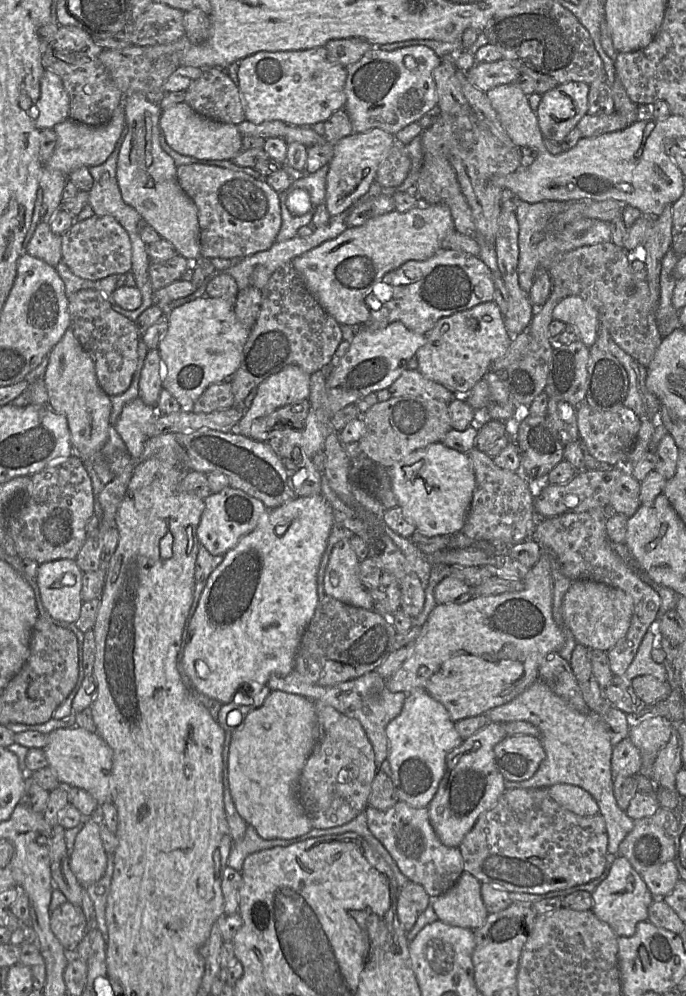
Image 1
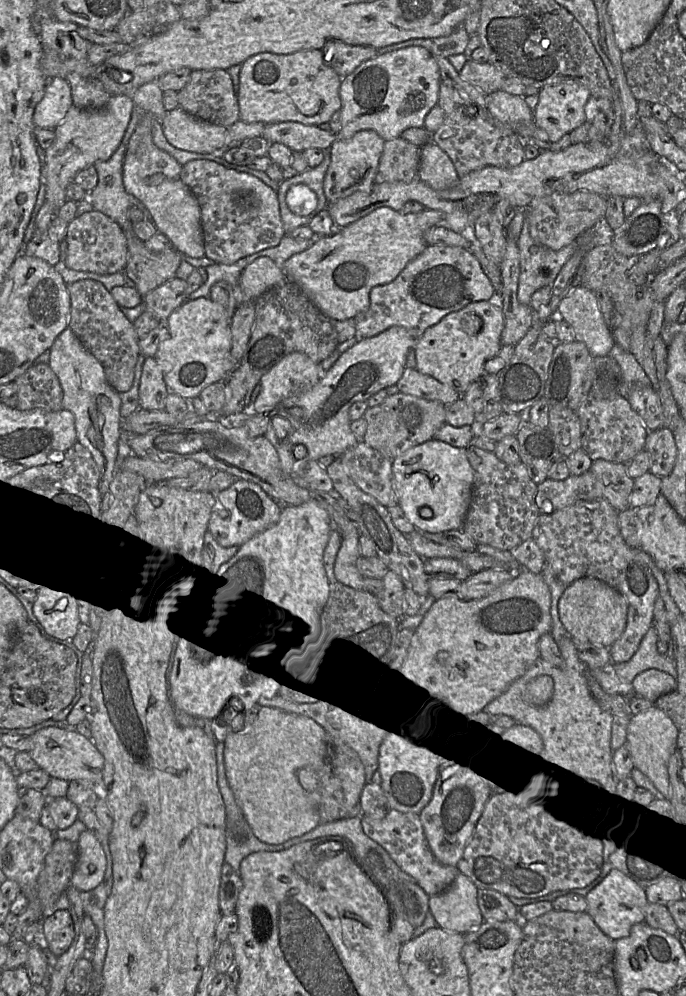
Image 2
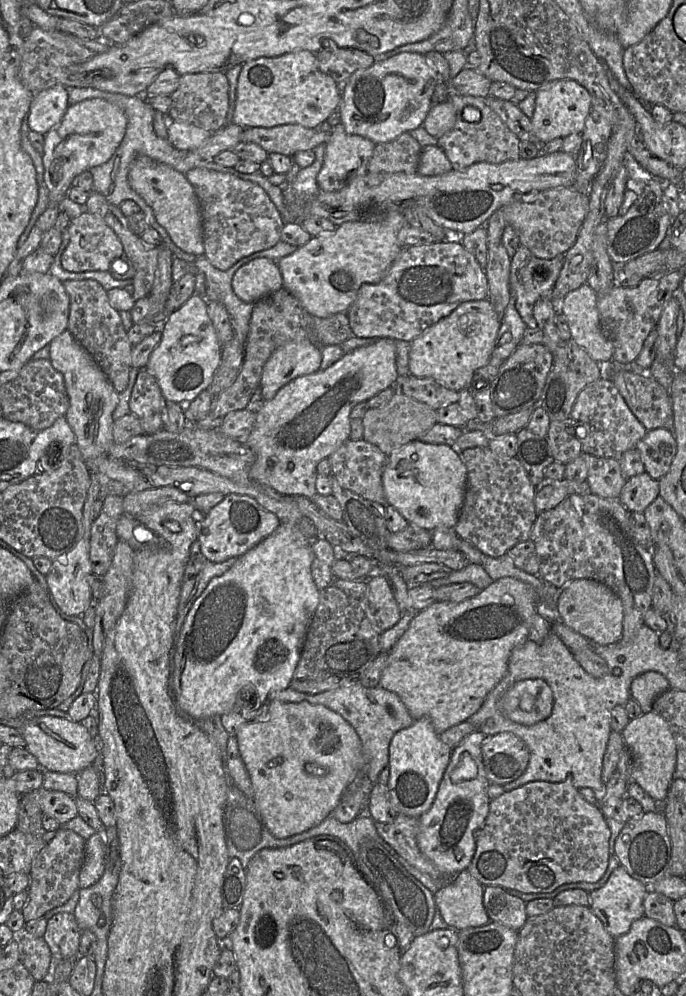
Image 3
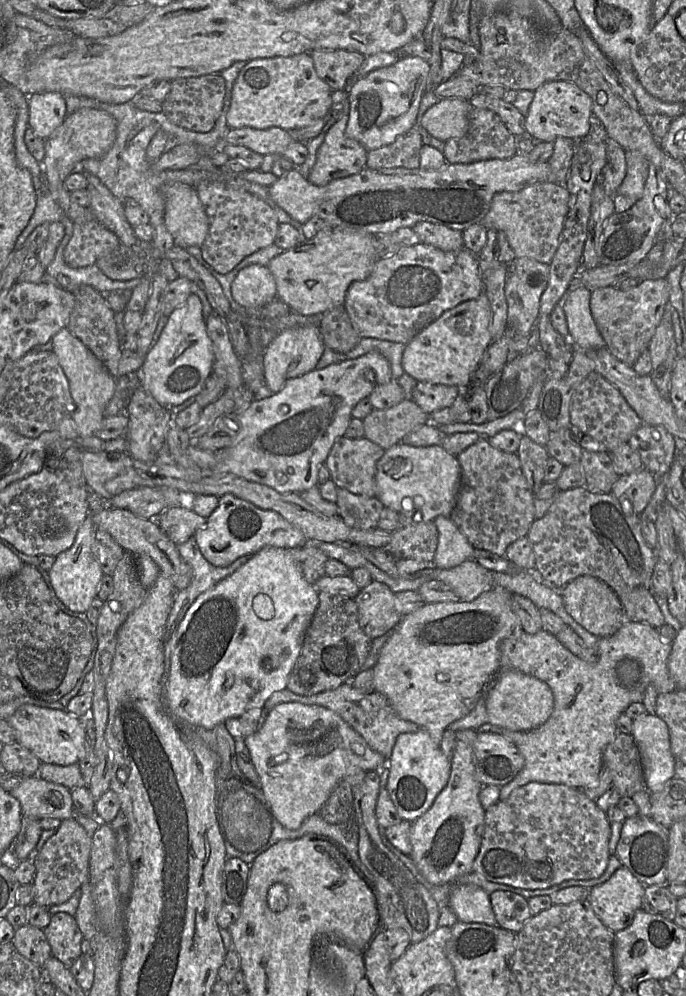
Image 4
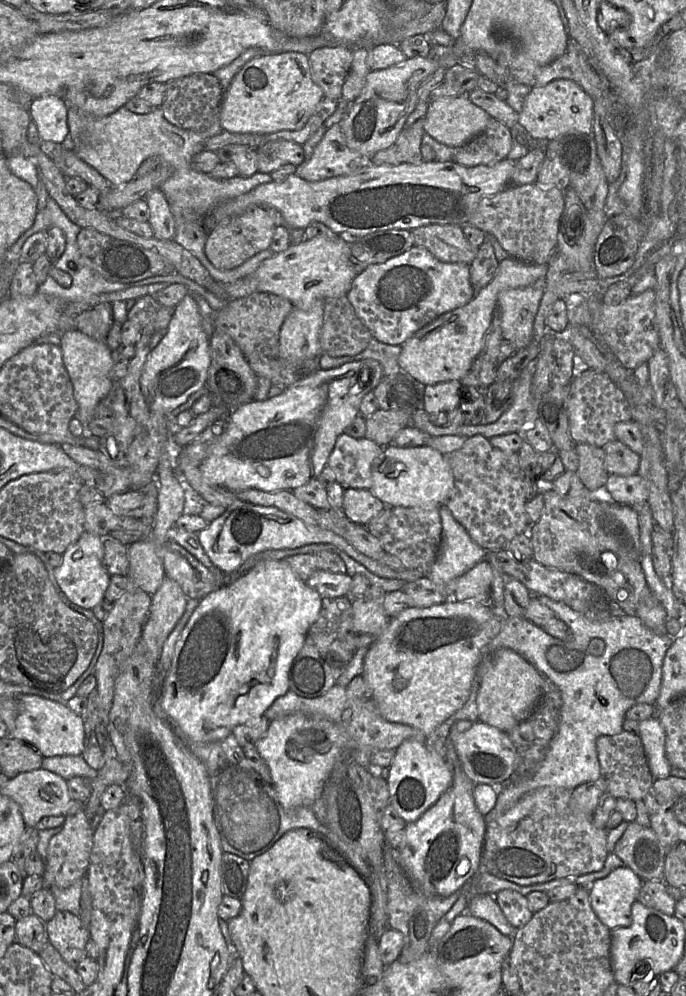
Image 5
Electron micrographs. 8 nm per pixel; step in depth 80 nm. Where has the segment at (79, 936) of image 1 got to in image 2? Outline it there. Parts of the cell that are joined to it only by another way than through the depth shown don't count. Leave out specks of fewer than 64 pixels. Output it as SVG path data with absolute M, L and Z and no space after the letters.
M58 910L42 919L41 946L59 957L71 946L75 937L74 923L69 910Z

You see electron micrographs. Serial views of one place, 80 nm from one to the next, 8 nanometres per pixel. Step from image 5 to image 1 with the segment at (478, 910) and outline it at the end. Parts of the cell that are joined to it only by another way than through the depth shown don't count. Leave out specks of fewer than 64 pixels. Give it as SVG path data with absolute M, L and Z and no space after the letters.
M463 872L447 892L432 898L438 920L473 931L481 928L489 913L483 903L480 887L480 881Z

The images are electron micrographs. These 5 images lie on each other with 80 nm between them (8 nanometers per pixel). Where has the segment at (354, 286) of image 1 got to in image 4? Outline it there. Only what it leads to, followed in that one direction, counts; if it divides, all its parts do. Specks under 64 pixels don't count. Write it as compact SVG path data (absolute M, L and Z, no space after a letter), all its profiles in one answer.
M332 228L325 234L304 239L273 258L267 267L275 279L279 299L301 315L321 316L334 307L344 305L350 285L368 278L377 260L374 234Z

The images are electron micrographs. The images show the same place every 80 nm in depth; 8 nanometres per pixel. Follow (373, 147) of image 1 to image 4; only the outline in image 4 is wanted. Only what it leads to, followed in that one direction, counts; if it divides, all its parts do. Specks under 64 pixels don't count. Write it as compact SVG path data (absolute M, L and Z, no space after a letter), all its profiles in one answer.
M344 115L326 133L308 176L310 183L325 186L332 180L355 175L366 167L368 150L346 136L347 121L348 115Z

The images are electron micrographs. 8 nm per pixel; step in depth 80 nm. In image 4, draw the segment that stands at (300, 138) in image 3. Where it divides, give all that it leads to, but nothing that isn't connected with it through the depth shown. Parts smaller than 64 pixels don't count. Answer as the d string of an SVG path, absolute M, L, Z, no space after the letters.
M243 127L229 129L223 138L225 145L241 145L261 155L280 155L293 142L290 133L279 127L255 129Z

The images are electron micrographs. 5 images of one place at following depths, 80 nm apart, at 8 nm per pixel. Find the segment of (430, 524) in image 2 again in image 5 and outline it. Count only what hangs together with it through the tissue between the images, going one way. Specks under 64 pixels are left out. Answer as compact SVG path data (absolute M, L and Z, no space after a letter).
M390 444L373 461L370 492L386 507L433 509L445 505L454 488L454 477L446 455L429 446L398 447Z

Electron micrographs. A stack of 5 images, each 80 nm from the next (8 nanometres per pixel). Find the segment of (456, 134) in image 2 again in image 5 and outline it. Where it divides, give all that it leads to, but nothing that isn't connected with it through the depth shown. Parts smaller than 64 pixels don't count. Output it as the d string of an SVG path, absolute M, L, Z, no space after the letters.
M491 118L481 134L455 148L453 161L466 167L492 165L507 158L512 143L510 129L499 120Z

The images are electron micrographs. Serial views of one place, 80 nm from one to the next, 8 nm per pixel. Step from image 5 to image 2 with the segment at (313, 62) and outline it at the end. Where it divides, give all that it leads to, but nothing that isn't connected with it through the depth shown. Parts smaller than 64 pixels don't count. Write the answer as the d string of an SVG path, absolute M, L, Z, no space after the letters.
M339 40L328 41L322 52L325 63L341 78L351 74L363 62L380 55L376 48L349 45Z

